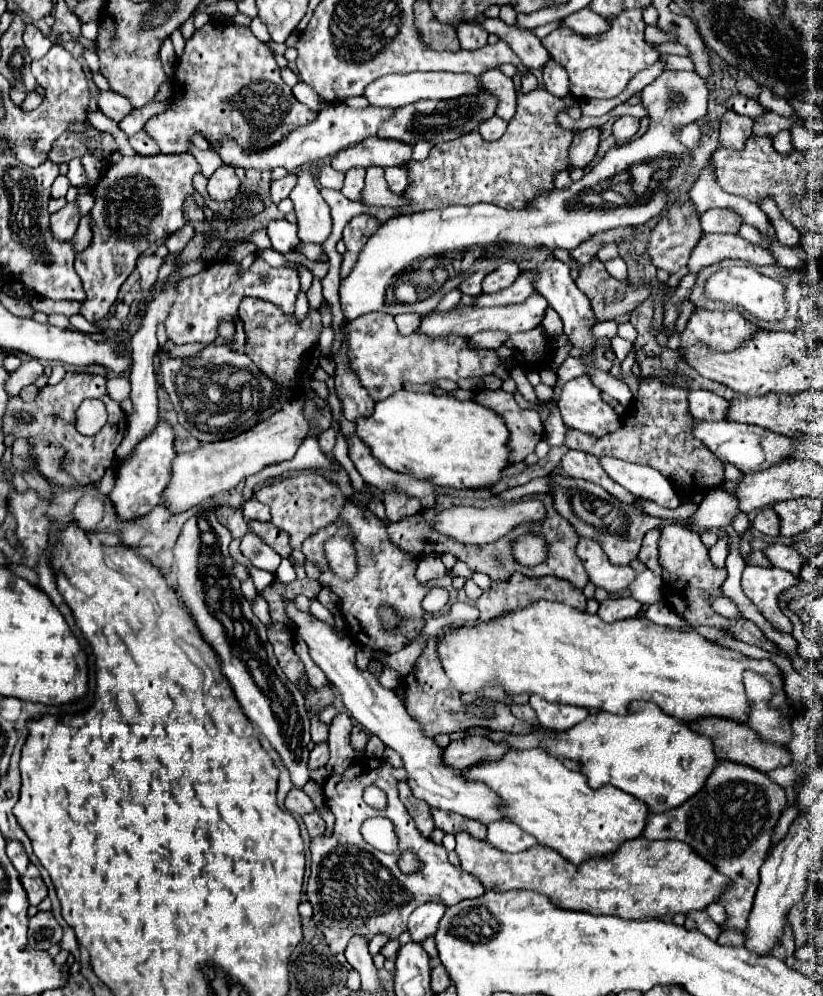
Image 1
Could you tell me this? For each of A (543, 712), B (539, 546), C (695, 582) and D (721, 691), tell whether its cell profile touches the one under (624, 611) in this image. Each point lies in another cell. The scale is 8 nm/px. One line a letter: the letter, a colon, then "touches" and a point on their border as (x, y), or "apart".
A: apart
B: apart
C: apart
D: touches (614, 620)

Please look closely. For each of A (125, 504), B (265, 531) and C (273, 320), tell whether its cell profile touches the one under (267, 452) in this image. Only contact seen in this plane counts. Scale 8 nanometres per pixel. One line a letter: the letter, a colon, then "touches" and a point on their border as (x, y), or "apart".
A: touches (170, 478)
B: apart
C: touches (279, 409)

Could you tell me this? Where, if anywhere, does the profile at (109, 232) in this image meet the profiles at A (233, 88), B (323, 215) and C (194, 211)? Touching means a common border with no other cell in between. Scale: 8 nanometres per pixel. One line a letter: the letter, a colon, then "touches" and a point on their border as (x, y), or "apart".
A: touches (173, 153)
B: apart
C: touches (182, 206)

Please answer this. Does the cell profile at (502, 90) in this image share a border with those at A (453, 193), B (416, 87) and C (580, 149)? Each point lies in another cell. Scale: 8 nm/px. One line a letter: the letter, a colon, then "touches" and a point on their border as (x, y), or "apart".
A: touches (515, 109)
B: touches (478, 81)
C: apart

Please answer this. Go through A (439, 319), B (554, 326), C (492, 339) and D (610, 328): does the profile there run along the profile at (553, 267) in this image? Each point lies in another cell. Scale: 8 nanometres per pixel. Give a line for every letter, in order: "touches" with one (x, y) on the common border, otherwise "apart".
A: touches (544, 297)
B: touches (559, 316)
C: apart
D: touches (590, 332)

